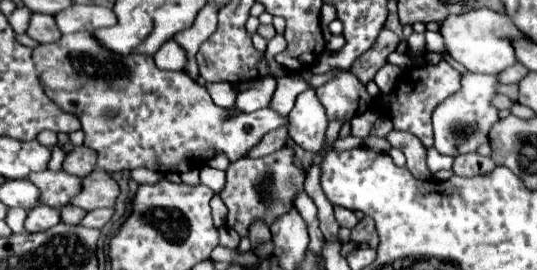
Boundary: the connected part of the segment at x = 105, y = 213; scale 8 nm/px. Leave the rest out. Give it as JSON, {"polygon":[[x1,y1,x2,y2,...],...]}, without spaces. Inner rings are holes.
{"polygon":[[98,208,98,210,90,210,84,220,80,222,82,226,88,226,88,228,104,228,114,216,114,208]]}

